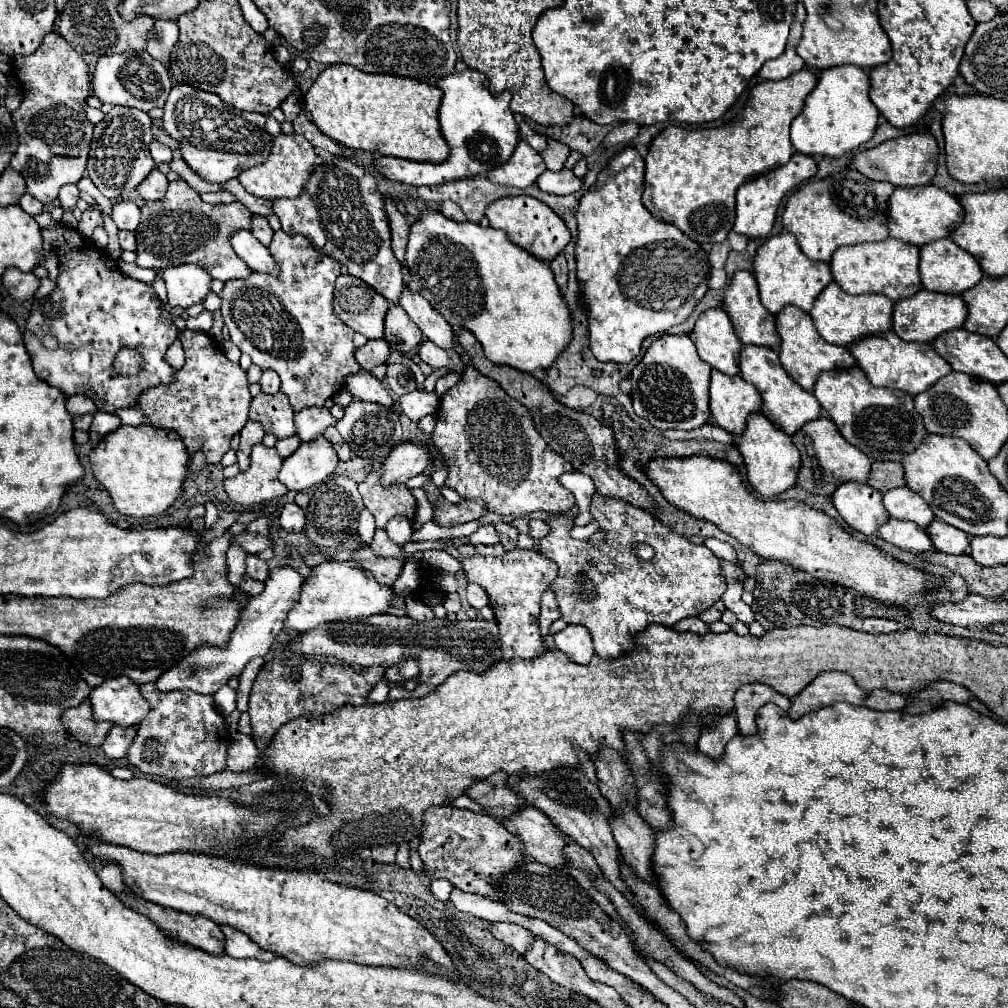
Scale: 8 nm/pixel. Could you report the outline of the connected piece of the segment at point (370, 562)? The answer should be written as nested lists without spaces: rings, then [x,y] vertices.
[[[358,547],[352,555],[352,561],[362,563],[362,567],[368,569],[368,573],[372,573],[380,585],[392,585],[402,569],[402,561],[376,557],[370,547]]]

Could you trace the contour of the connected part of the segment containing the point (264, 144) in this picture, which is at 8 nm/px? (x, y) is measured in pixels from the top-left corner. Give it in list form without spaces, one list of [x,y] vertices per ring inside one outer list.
[[[174,85],[162,117],[164,131],[180,143],[184,161],[206,181],[226,183],[242,171],[262,165],[272,149],[272,135],[266,131],[266,115],[238,111],[226,105],[218,95],[194,89],[190,85]]]

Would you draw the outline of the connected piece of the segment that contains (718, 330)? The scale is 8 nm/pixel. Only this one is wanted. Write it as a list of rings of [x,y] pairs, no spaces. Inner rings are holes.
[[[722,307],[708,309],[700,315],[692,335],[696,337],[696,349],[702,361],[726,375],[738,375],[738,353],[742,343],[738,341],[730,317]]]

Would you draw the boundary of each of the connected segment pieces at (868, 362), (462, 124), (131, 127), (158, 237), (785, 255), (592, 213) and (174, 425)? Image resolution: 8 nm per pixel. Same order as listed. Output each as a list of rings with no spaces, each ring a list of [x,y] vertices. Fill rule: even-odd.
[[[894,331],[862,337],[860,341],[850,345],[850,353],[854,355],[858,367],[864,371],[864,375],[874,387],[900,389],[910,395],[926,391],[940,377],[946,377],[952,371],[952,367],[934,351],[930,343],[906,343]]]
[[[472,69],[446,75],[442,81],[438,81],[438,87],[444,91],[440,105],[440,125],[442,125],[442,135],[450,147],[450,157],[440,165],[414,163],[398,157],[376,157],[374,167],[384,179],[414,185],[414,187],[438,185],[464,177],[484,175],[490,169],[504,165],[514,153],[518,145],[518,125],[510,111],[510,99],[512,99],[510,91],[492,95],[488,89],[488,77]]]
[[[112,107],[112,111],[106,113],[100,123],[94,125],[90,157],[86,163],[88,177],[108,199],[116,199],[120,195],[130,193],[154,169],[154,161],[148,151],[150,143],[152,119],[148,117],[148,113],[130,107]]]
[[[184,179],[172,181],[164,199],[146,201],[142,207],[140,225],[136,229],[136,263],[154,271],[180,263],[194,263],[220,281],[244,279],[252,269],[234,253],[230,235],[236,229],[250,229],[250,217],[252,213],[242,203],[208,205]]]
[[[780,233],[768,237],[758,247],[754,257],[754,277],[760,287],[760,301],[772,315],[776,315],[786,305],[796,305],[802,311],[810,311],[820,291],[828,283],[832,283],[830,265],[824,261],[808,259],[798,247],[796,237],[792,233]]]
[[[624,147],[598,173],[596,183],[582,195],[576,209],[576,275],[588,311],[590,351],[598,361],[630,363],[638,357],[640,345],[646,337],[664,333],[666,329],[682,323],[708,291],[708,275],[712,271],[708,255],[698,243],[682,235],[680,229],[654,219],[642,205],[642,191],[644,159],[634,147]]]
[[[180,331],[180,341],[186,353],[184,367],[174,375],[170,385],[148,387],[138,399],[140,411],[146,415],[146,423],[160,429],[174,431],[188,453],[204,451],[208,465],[218,465],[222,455],[230,449],[230,439],[242,431],[248,421],[248,409],[252,395],[248,391],[248,379],[240,363],[232,363],[222,347],[202,331]],[[194,415],[212,415],[212,421],[218,421],[224,415],[224,429],[194,429]]]

